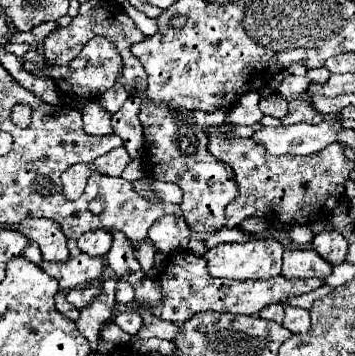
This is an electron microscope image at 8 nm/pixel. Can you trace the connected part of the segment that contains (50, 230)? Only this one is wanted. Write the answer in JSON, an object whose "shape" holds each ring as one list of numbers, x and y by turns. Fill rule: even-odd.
{"shape":[[23,219,19,233,31,241,37,241,45,261,67,261,67,237,51,219]]}

